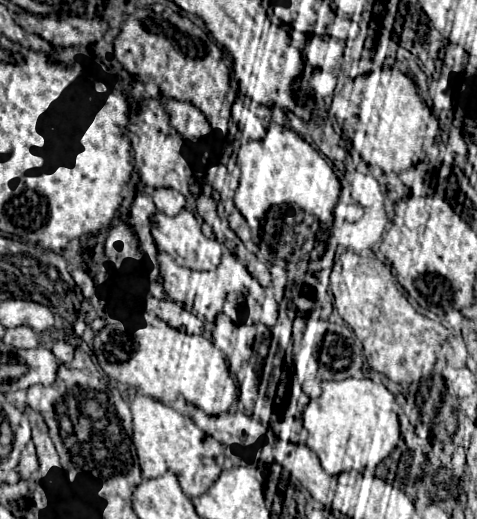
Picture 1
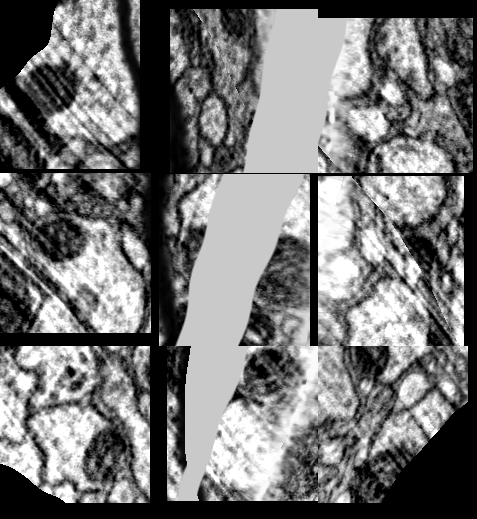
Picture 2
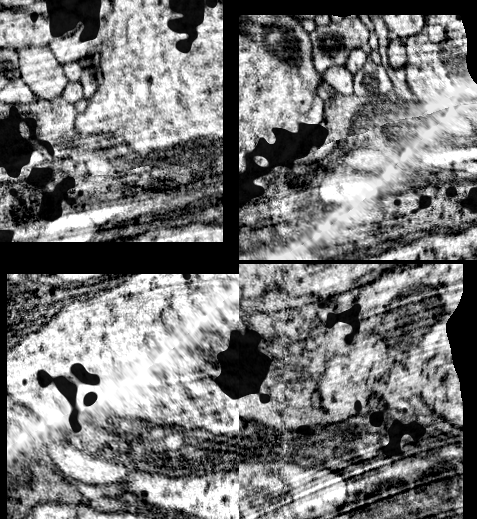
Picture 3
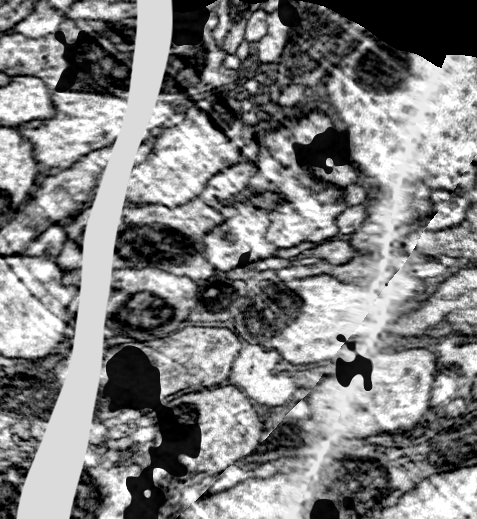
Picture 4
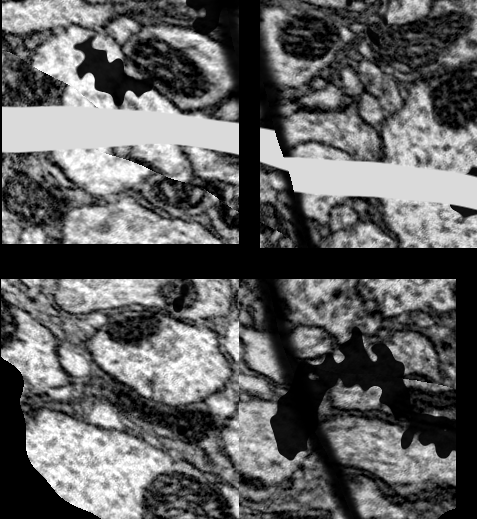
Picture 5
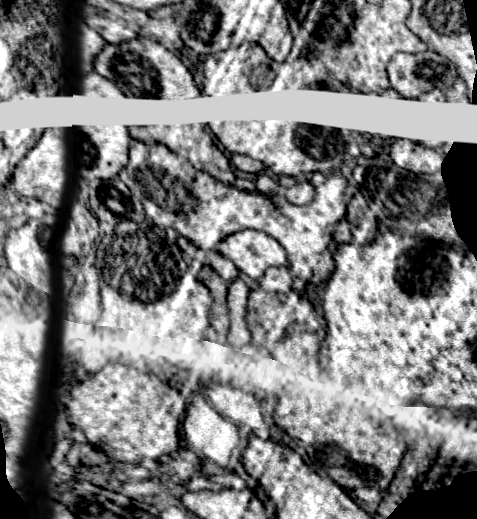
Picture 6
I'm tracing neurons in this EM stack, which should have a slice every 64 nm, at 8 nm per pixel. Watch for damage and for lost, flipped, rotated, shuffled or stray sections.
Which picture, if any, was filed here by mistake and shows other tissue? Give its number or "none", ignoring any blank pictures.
3

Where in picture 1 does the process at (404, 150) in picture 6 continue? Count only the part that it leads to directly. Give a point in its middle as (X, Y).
(13, 313)

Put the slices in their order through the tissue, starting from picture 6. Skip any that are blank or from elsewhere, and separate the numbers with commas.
6, 5, 2, 1, 4

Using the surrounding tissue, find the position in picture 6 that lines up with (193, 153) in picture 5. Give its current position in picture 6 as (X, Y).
(136, 163)

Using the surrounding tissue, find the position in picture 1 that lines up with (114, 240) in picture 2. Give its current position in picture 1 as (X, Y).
(158, 324)

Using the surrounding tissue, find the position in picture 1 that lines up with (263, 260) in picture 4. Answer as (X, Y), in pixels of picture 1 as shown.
(241, 259)

